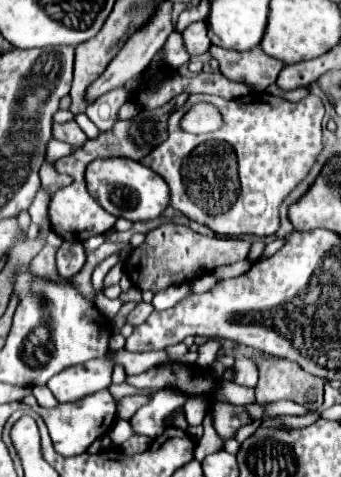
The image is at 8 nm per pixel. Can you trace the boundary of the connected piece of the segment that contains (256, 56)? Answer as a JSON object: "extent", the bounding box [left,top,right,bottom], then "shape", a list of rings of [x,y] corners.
{"extent":[208,46,284,92],"shape":[[[210,46],[208,50],[212,58],[218,60],[220,72],[236,82],[248,82],[252,84],[258,92],[266,90],[270,84],[276,82],[280,70],[284,64],[268,54],[264,54],[258,46],[246,52],[238,50],[226,50],[218,46]]]}

